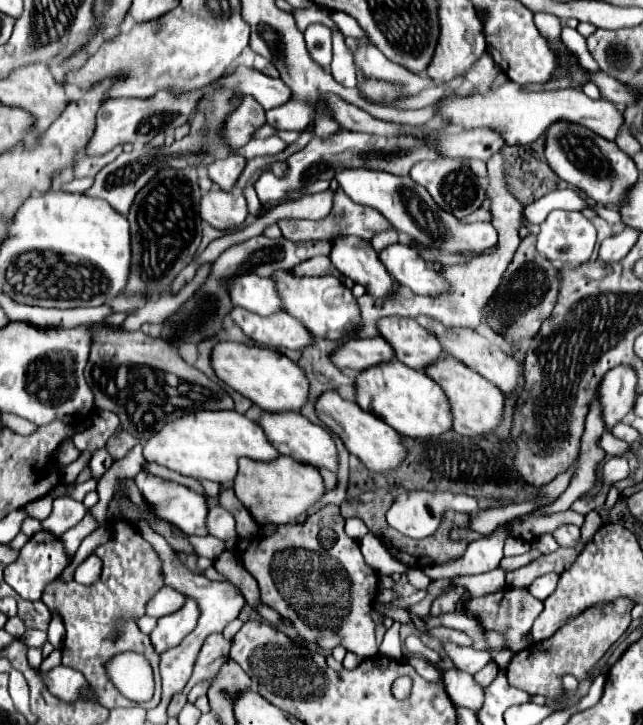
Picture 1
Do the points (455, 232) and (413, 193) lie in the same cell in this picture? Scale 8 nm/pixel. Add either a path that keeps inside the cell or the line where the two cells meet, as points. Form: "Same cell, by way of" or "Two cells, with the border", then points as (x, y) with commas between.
Same cell, by way of (423, 225)

